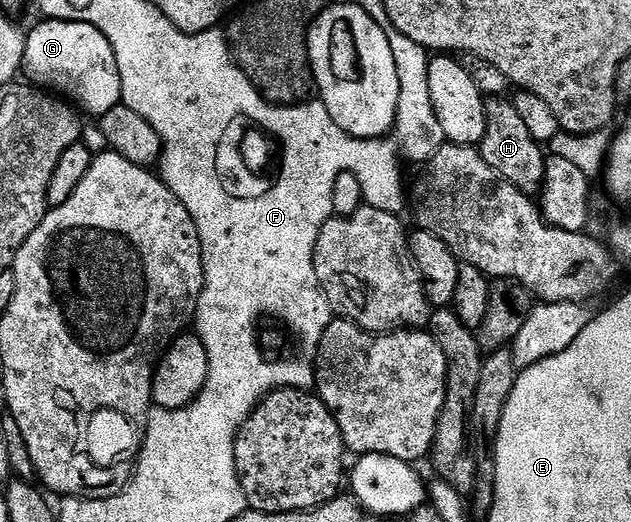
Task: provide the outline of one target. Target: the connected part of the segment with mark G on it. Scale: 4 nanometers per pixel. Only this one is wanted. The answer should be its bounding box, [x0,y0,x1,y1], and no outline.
[21,19,122,117]

